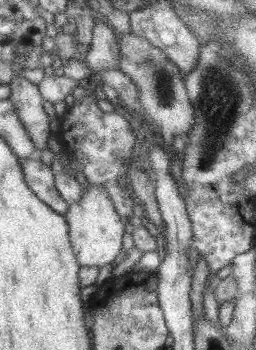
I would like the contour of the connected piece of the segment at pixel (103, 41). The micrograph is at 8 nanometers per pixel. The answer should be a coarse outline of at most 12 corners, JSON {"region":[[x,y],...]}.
{"region":[[95,20],[85,60],[93,74],[118,69],[113,28]]}

